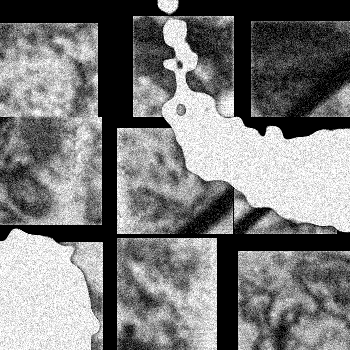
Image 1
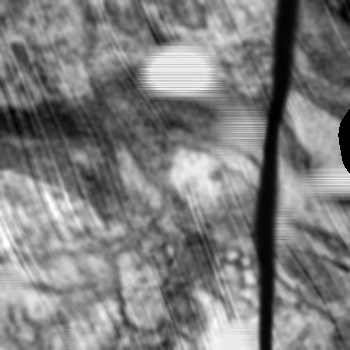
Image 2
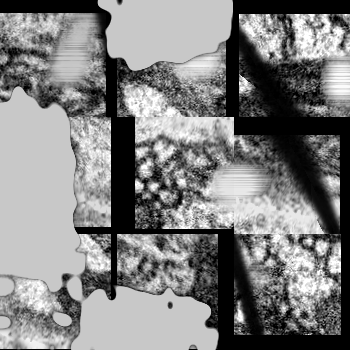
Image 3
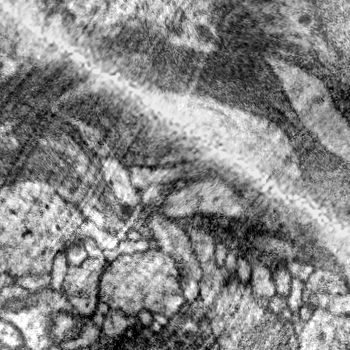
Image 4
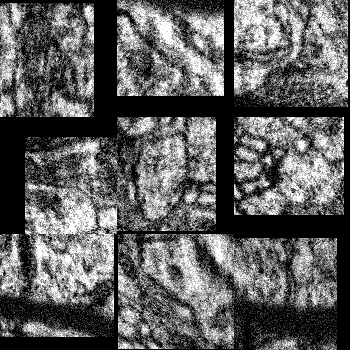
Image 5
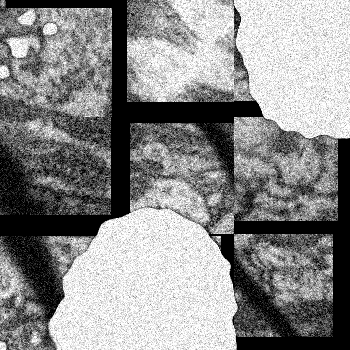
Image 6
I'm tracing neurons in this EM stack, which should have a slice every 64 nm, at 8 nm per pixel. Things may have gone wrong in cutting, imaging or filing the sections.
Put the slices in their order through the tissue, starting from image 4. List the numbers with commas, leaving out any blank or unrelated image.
4, 3, 6, 5, 2, 1

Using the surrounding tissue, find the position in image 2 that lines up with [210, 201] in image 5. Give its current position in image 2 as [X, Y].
[142, 348]

